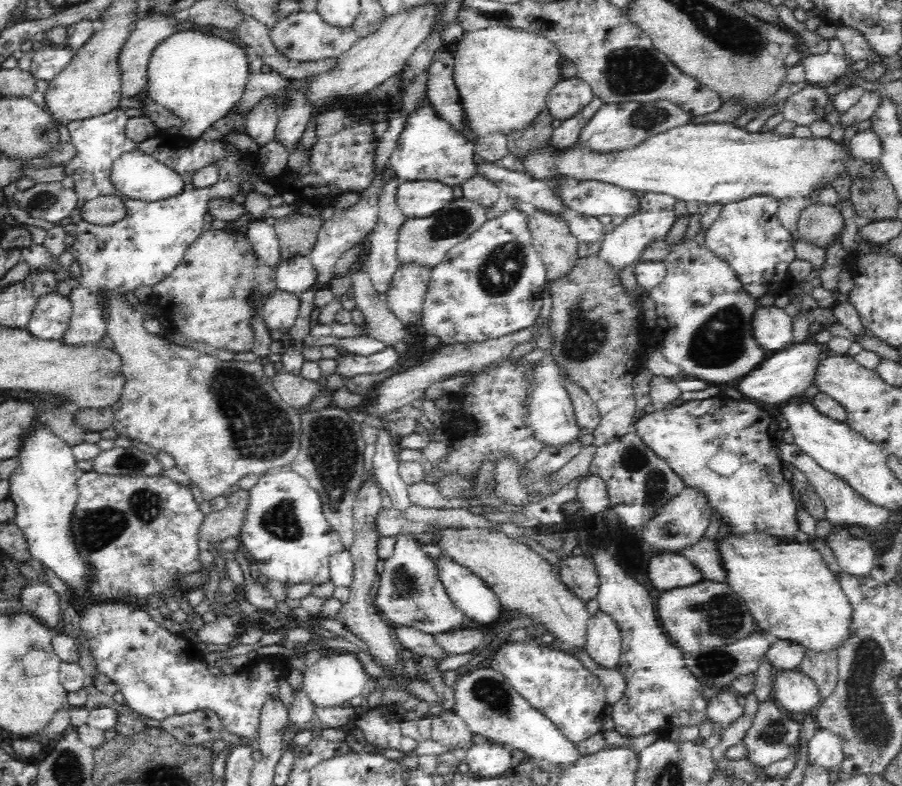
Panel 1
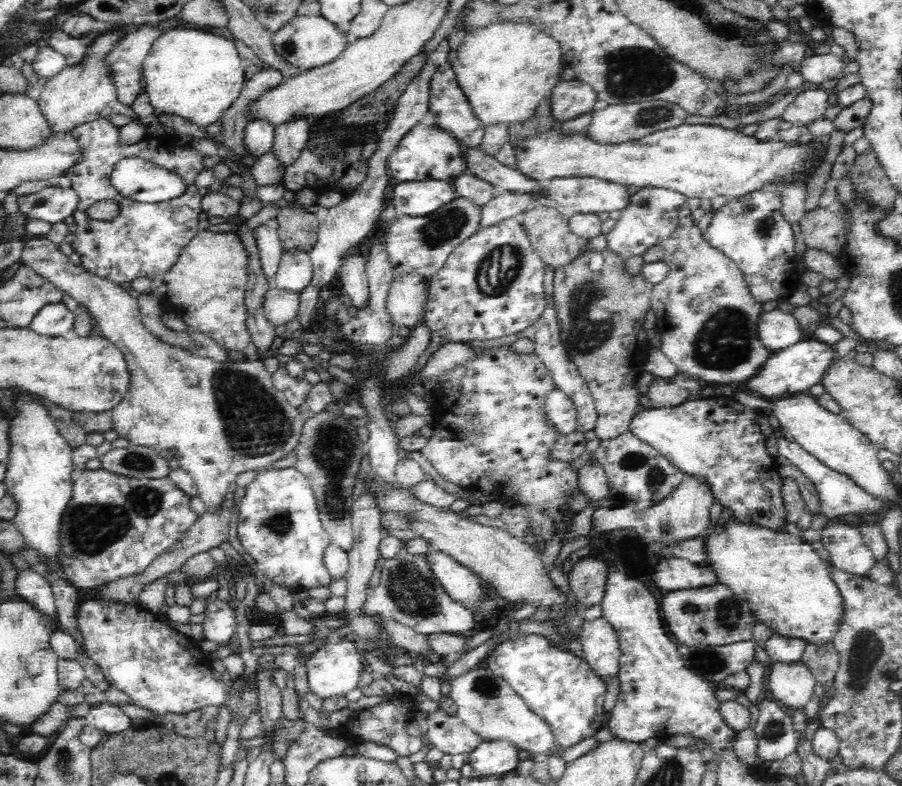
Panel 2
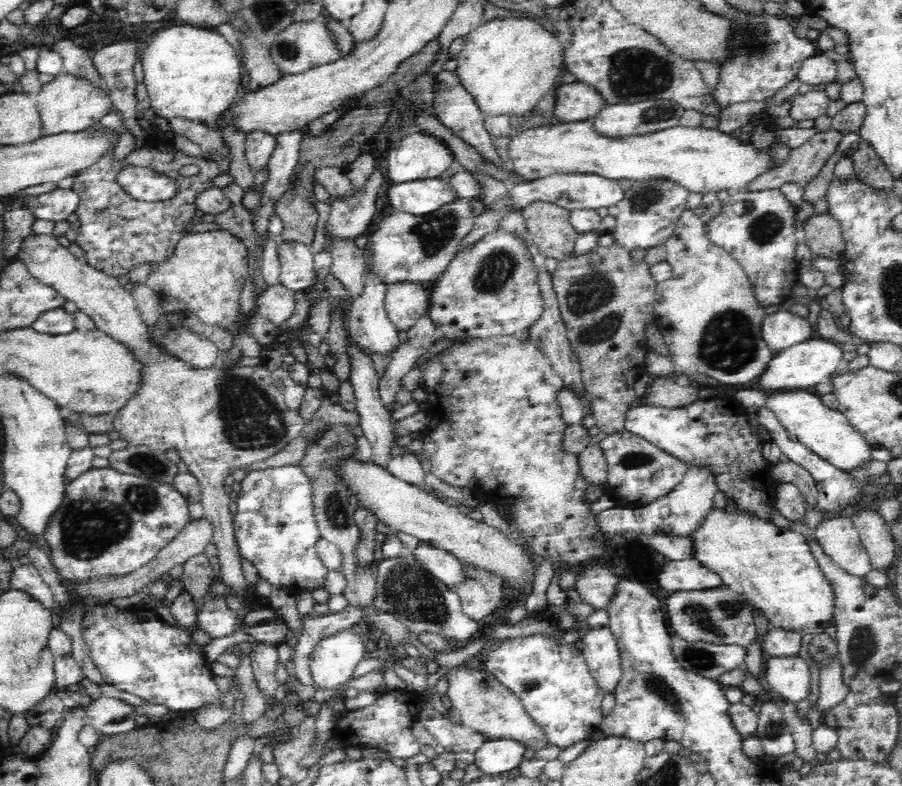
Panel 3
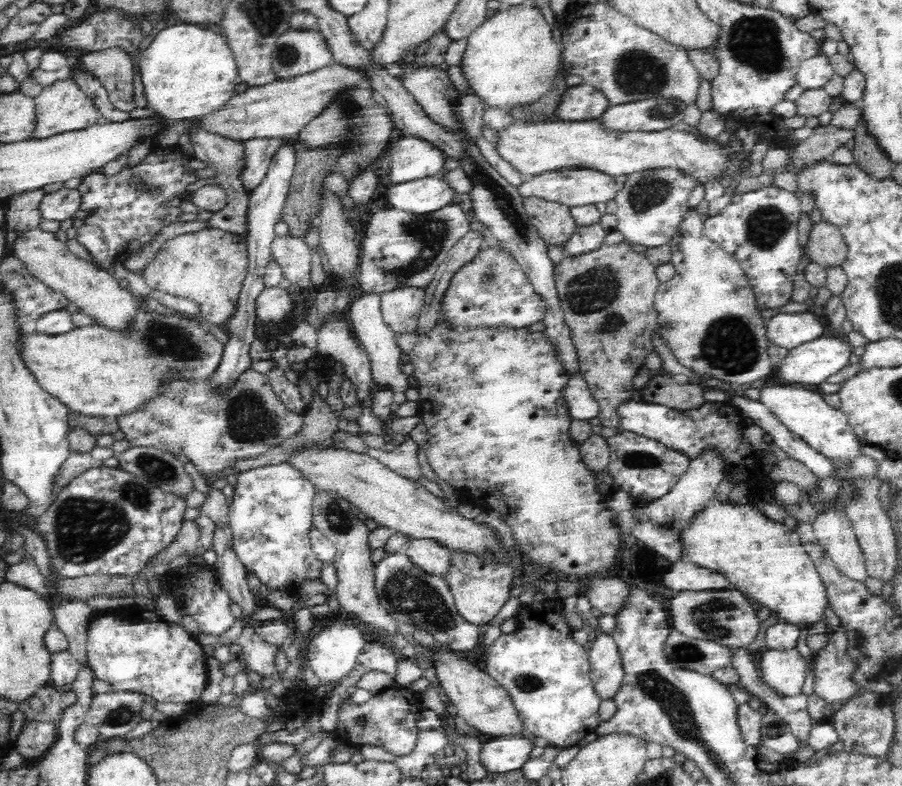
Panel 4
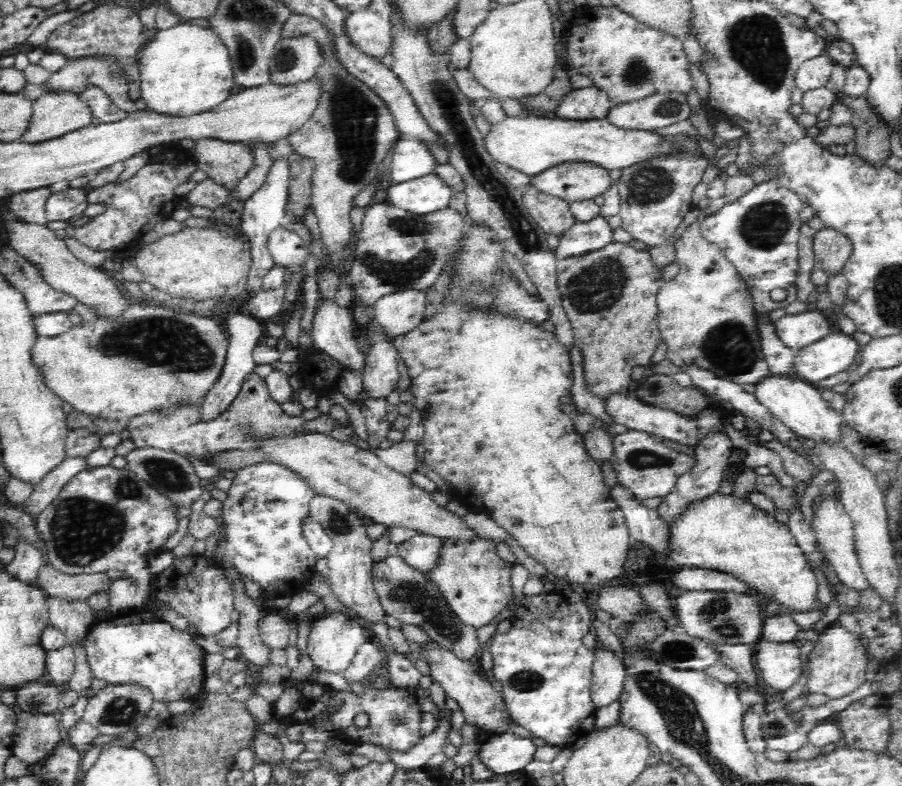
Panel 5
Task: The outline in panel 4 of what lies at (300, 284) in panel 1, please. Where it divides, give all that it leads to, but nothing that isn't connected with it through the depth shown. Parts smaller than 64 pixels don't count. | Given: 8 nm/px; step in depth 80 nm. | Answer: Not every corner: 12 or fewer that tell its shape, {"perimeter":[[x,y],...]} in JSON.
{"perimeter":[[276,236],[271,259],[284,278],[311,285],[314,255],[301,236]]}

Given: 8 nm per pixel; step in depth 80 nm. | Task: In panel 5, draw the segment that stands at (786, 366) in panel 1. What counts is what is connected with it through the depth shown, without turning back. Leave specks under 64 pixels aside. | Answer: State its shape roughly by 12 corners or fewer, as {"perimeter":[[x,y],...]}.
{"perimeter":[[829,332],[794,358],[811,384],[852,369],[860,342]]}

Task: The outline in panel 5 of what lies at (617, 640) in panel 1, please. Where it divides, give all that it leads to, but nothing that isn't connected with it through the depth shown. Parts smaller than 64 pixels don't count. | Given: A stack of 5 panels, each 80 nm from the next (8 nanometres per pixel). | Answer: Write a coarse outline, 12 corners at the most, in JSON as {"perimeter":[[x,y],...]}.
{"perimeter":[[603,645],[596,652],[590,694],[594,710],[620,698],[623,660]]}

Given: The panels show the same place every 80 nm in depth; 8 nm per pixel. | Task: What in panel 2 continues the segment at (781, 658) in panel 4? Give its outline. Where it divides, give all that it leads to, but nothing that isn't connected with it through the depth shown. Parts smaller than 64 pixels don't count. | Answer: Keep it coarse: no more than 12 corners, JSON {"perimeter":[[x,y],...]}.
{"perimeter":[[801,661],[772,662],[768,696],[804,708],[816,686]]}

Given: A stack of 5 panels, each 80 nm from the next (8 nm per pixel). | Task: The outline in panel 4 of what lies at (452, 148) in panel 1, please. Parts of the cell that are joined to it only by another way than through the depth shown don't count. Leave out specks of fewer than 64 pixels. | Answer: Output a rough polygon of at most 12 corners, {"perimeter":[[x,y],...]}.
{"perimeter":[[403,136],[390,148],[393,184],[439,175],[442,151]]}

